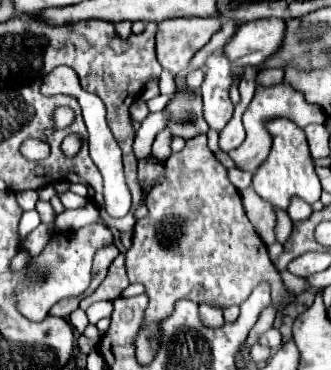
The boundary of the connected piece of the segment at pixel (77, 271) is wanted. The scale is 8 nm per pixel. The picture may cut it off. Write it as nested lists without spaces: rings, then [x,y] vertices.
[[[88,224],[76,232],[68,234],[54,234],[46,246],[46,250],[38,256],[44,258],[42,266],[48,268],[48,274],[36,282],[36,284],[26,284],[18,288],[16,298],[18,298],[18,310],[24,314],[28,320],[40,322],[48,316],[48,310],[62,298],[72,298],[80,296],[88,284],[90,284],[90,266],[92,266],[92,256],[98,248],[112,244],[112,234],[106,226],[102,224]]]

